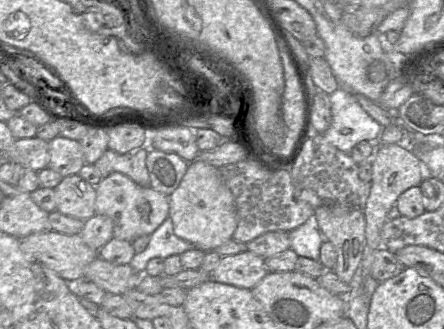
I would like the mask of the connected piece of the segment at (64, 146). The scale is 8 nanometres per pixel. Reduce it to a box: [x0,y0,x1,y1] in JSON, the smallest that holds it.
[49,135,85,177]

